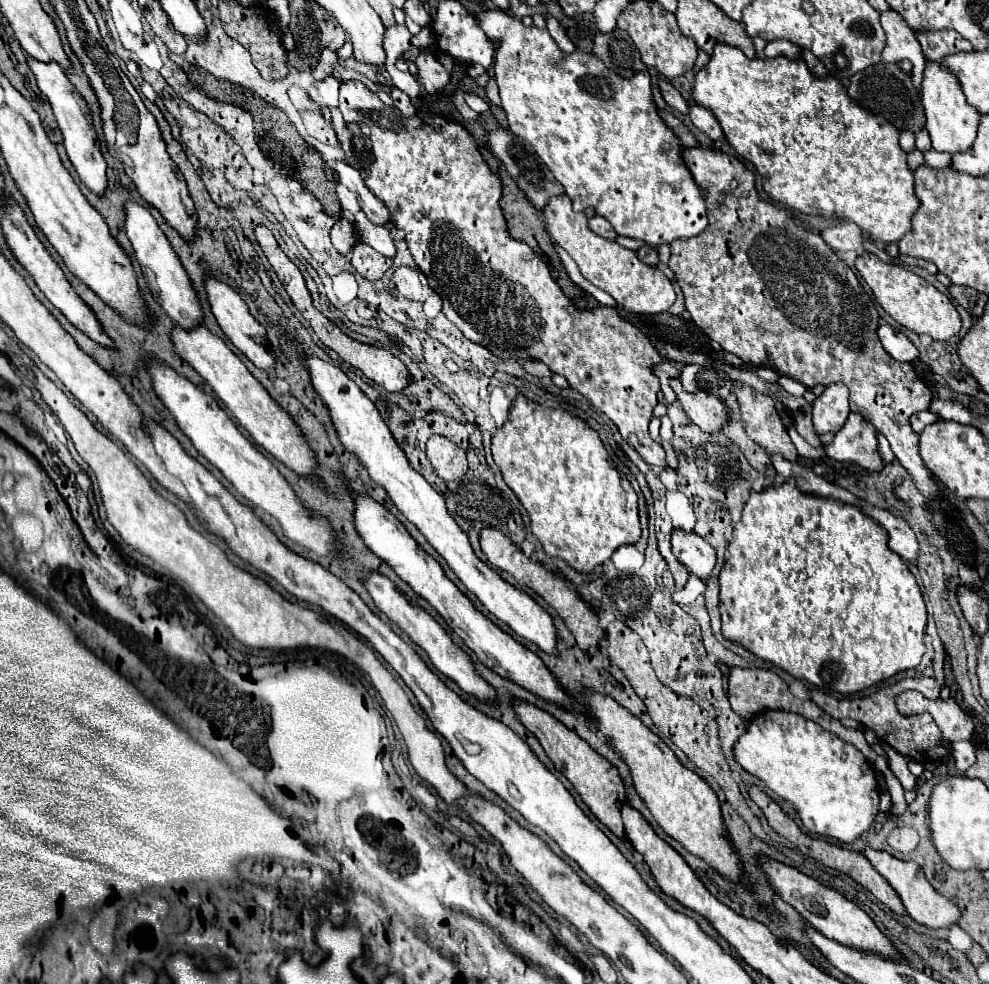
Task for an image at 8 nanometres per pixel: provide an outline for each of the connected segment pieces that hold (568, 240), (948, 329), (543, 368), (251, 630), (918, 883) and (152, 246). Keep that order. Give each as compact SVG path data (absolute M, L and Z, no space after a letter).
M553 197L547 207L547 229L557 245L561 245L577 263L581 275L591 281L595 287L609 293L617 305L633 315L659 315L665 313L675 303L675 291L671 281L657 269L641 263L635 251L621 247L615 241L607 241L595 235L589 225L585 213L575 213L571 209L569 197Z
M863 253L857 257L855 263L857 271L865 279L865 283L871 287L877 303L885 309L887 315L891 315L901 327L917 333L917 335L931 335L935 341L947 341L961 329L959 313L953 305L953 301L937 291L931 283L915 275L913 271L901 267L901 265L887 265L873 253Z
M529 361L529 363L523 363L523 367L525 367L525 371L529 371L535 377L551 377L553 375L551 369L541 361Z
M41 375L41 387L37 387L37 391L43 395L45 403L51 407L51 411L63 423L65 431L71 435L77 453L93 469L99 481L107 519L119 531L119 535L127 545L131 545L145 557L153 559L155 563L159 563L161 567L169 569L179 579L183 579L193 589L193 593L205 603L205 607L213 611L215 617L221 619L227 631L241 645L249 649L279 649L279 651L297 649L297 647L323 647L325 651L343 655L345 659L355 663L371 677L371 683L383 697L387 711L393 715L405 739L409 763L413 765L417 775L427 783L431 783L437 789L437 793L445 799L445 803L455 803L461 795L469 793L469 789L445 767L445 755L437 735L427 729L423 717L413 709L401 685L387 671L387 667L375 657L375 651L365 641L349 633L343 623L335 621L333 625L315 611L289 603L263 579L253 577L245 569L233 565L217 545L209 543L205 537L201 537L197 531L191 529L179 507L175 507L173 503L169 503L151 489L149 481L143 477L137 465L109 437L99 433L93 427L93 423L87 419L87 415L81 409L77 409L55 383L51 383Z
M865 849L865 855L867 859L871 861L871 865L889 881L889 885L899 893L905 909L907 909L907 915L911 919L915 919L917 923L925 925L925 927L931 927L931 929L949 929L953 925L959 923L961 919L961 911L959 907L949 901L947 897L943 897L941 893L937 893L933 889L933 885L925 879L921 867L913 861L901 861L897 857L893 857L891 853L885 853L885 851L875 851L875 849Z
M127 201L125 207L125 233L127 239L133 245L135 257L141 265L143 277L147 279L149 291L153 295L153 299L167 311L167 315L175 321L181 323L181 327L193 327L197 323L201 323L203 315L201 315L201 307L195 295L195 289L177 257L177 253L173 251L171 243L167 241L165 233L159 229L157 221L153 219L153 215L149 213L149 209L145 209L143 205L135 203L135 201Z

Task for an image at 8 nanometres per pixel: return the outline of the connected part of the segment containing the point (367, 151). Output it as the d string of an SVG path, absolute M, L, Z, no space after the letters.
M337 107L331 109L331 115L333 115L333 127L335 127L335 133L337 133L337 139L341 141L341 147L345 151L345 161L361 173L367 171L365 165L373 163L369 139L361 133L359 125L345 123L343 115L339 113Z

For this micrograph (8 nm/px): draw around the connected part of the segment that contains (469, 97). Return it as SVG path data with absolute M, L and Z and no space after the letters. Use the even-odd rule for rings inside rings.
M465 93L465 101L467 101L467 105L469 105L473 111L477 111L477 113L487 113L487 111L491 109L485 99L481 99L481 97L473 95L473 93Z

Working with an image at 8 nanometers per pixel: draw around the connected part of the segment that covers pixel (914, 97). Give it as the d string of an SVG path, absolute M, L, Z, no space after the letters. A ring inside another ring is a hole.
M877 63L871 69L859 71L851 77L847 95L861 105L863 109L885 117L887 121L891 121L891 125L895 125L899 131L911 131L911 133L919 133L925 127L925 111L923 111L923 103L921 103L921 95L915 89L911 75L901 71L899 65L895 63Z

